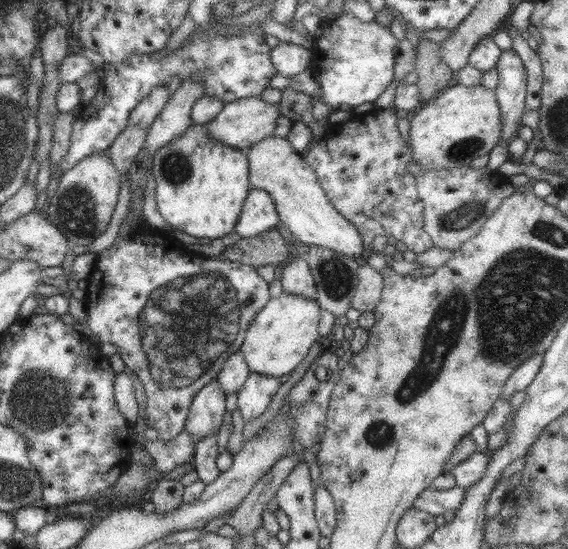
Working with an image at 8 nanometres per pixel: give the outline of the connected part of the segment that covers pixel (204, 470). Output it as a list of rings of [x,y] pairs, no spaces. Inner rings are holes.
[[[216,435],[200,437],[193,447],[193,465],[198,474],[198,481],[204,485],[212,483],[220,475],[214,464],[219,451],[216,449]]]

